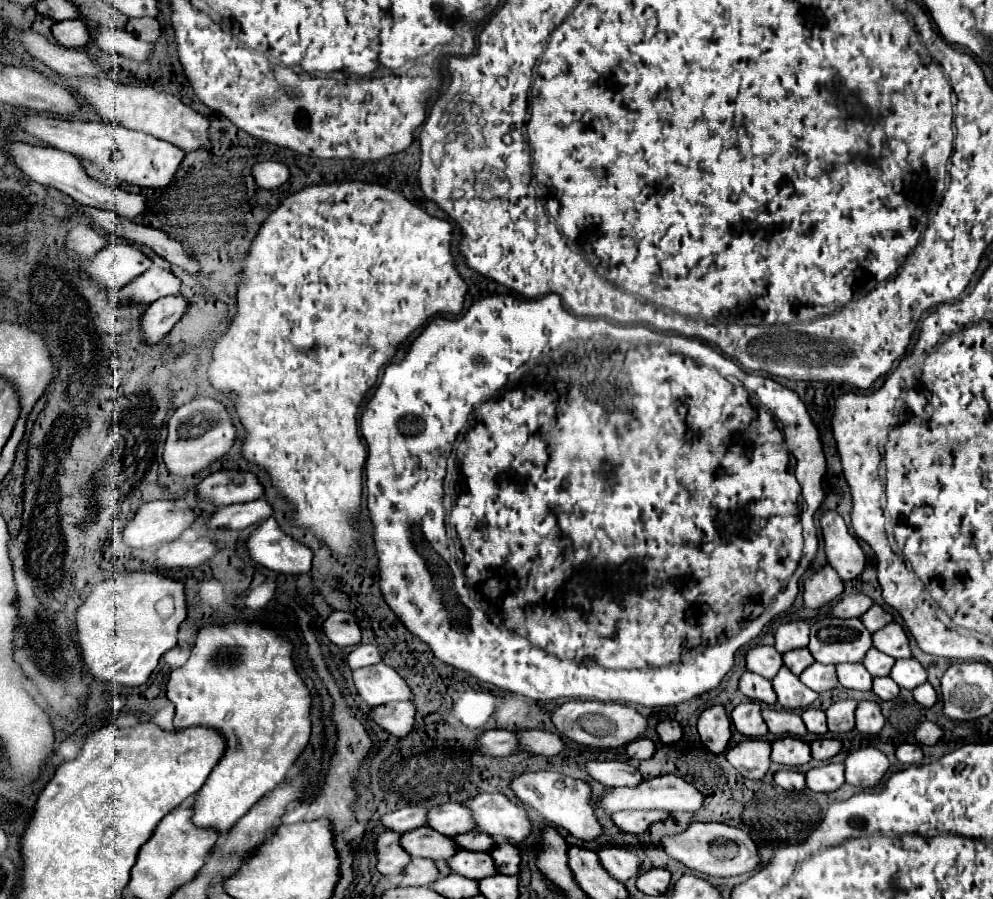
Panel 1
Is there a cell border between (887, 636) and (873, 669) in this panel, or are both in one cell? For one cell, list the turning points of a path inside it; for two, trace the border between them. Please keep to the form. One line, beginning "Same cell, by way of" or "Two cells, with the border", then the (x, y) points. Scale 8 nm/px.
Two cells, with the border (873, 646), (878, 651), (882, 651), (882, 653), (885, 653), (886, 655), (893, 657), (895, 660)

